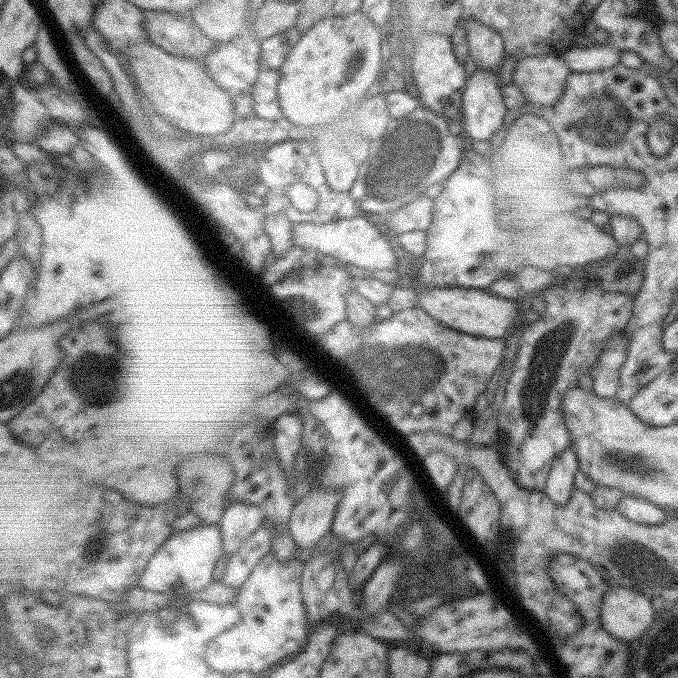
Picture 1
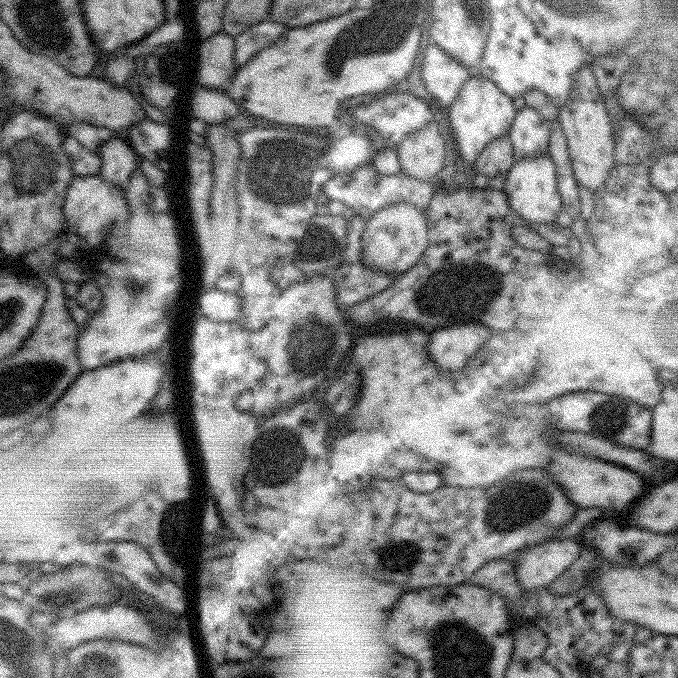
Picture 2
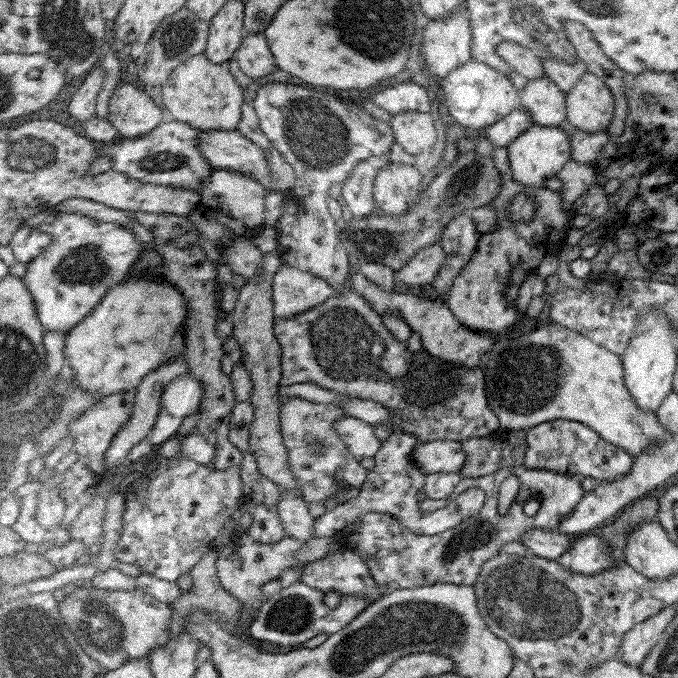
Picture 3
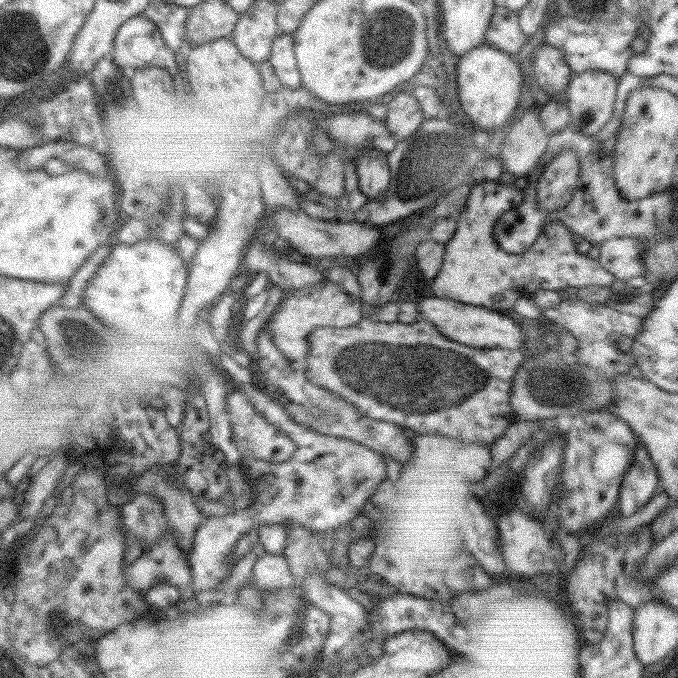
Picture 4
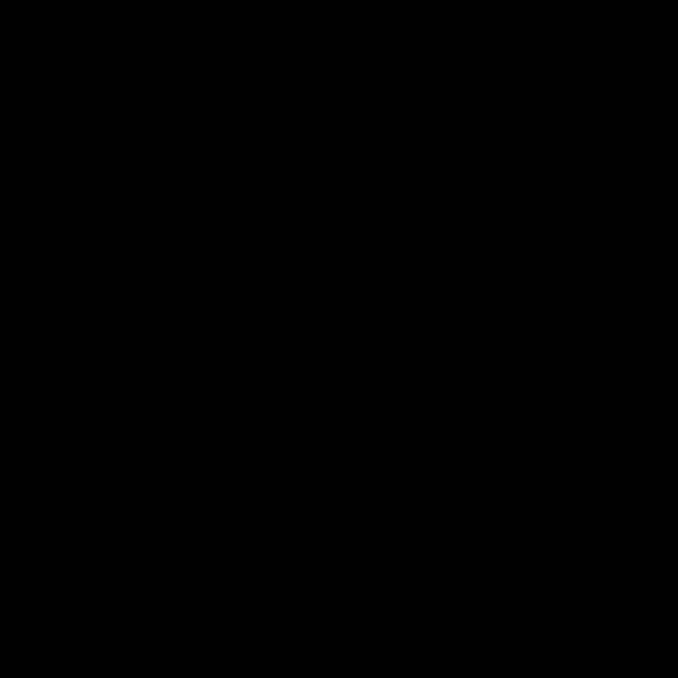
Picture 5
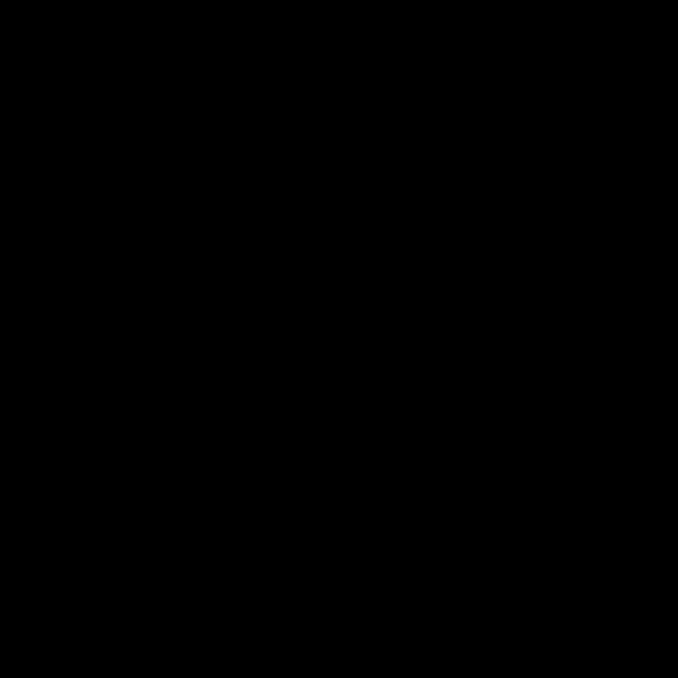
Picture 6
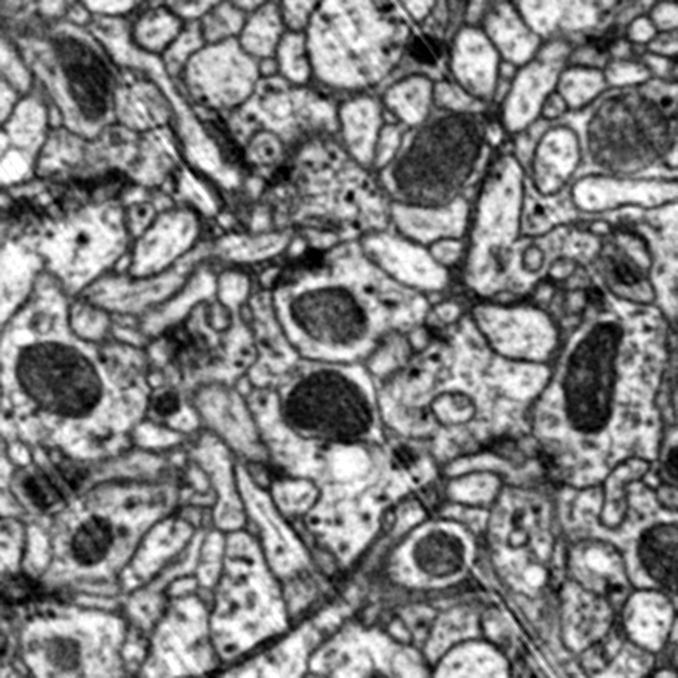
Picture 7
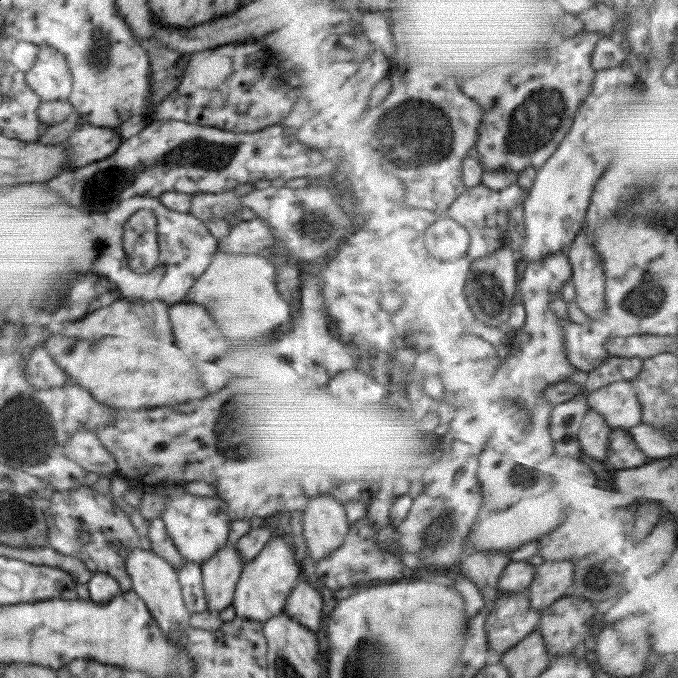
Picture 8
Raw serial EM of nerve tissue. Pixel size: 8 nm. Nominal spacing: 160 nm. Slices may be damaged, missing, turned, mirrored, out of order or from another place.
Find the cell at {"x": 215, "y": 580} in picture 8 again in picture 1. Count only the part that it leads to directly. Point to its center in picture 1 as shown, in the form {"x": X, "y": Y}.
{"x": 485, "y": 48}

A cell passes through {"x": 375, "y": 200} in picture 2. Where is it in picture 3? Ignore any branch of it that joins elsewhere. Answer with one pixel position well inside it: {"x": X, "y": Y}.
{"x": 360, "y": 195}

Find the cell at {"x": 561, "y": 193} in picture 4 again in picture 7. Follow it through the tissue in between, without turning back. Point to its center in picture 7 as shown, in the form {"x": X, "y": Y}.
{"x": 556, "y": 157}

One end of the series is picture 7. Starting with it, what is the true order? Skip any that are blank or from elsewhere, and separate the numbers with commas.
7, 1, 4, 3, 2, 8

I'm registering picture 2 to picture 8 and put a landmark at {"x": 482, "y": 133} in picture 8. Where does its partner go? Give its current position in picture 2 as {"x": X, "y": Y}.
{"x": 140, "y": 509}

